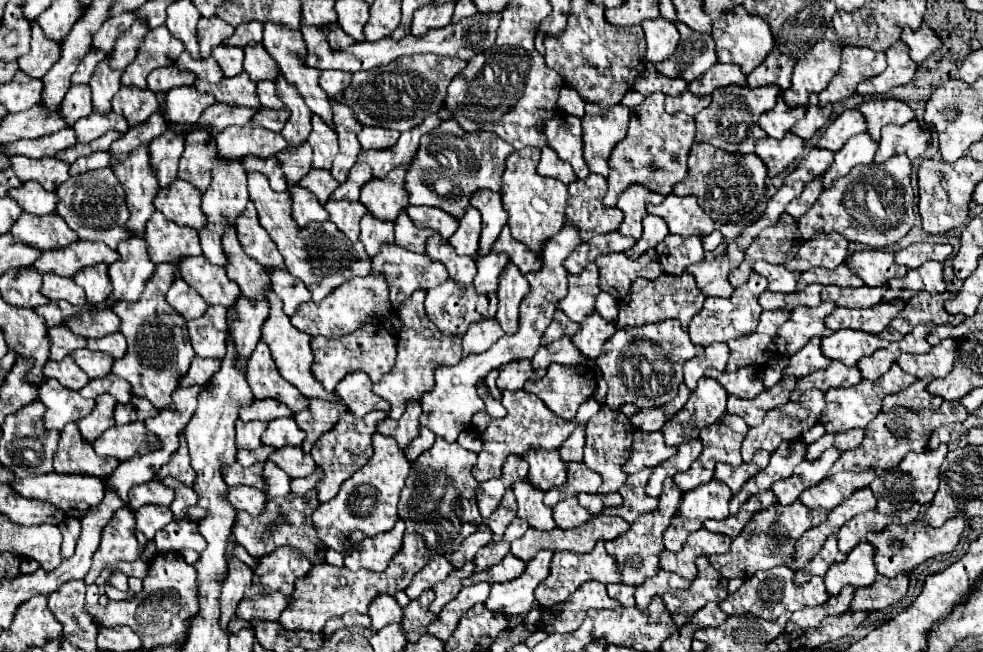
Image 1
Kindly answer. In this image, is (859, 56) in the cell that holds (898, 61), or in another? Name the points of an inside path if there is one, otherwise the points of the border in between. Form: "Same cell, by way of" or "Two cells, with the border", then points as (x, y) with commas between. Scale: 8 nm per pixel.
Two cells, with the border (855, 94), (855, 89), (859, 86), (859, 83), (880, 75), (887, 68), (888, 63), (885, 52)

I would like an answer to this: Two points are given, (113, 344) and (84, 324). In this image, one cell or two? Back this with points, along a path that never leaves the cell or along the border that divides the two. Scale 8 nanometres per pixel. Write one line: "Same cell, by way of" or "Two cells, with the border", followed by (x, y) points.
Two cells, with the border (88, 340), (100, 339), (101, 337), (111, 335), (111, 333), (119, 332)

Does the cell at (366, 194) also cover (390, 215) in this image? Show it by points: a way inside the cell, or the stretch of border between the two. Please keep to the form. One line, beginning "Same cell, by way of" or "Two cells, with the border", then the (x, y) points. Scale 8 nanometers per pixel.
Same cell, by way of (385, 213)

